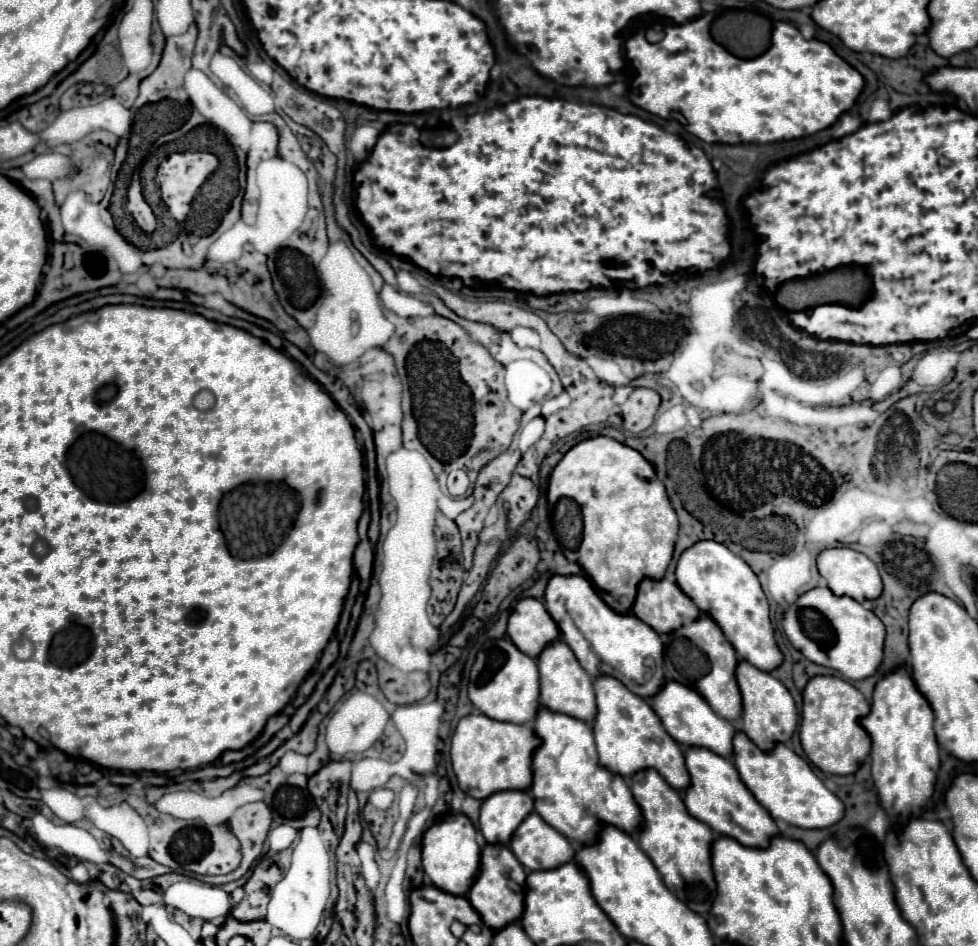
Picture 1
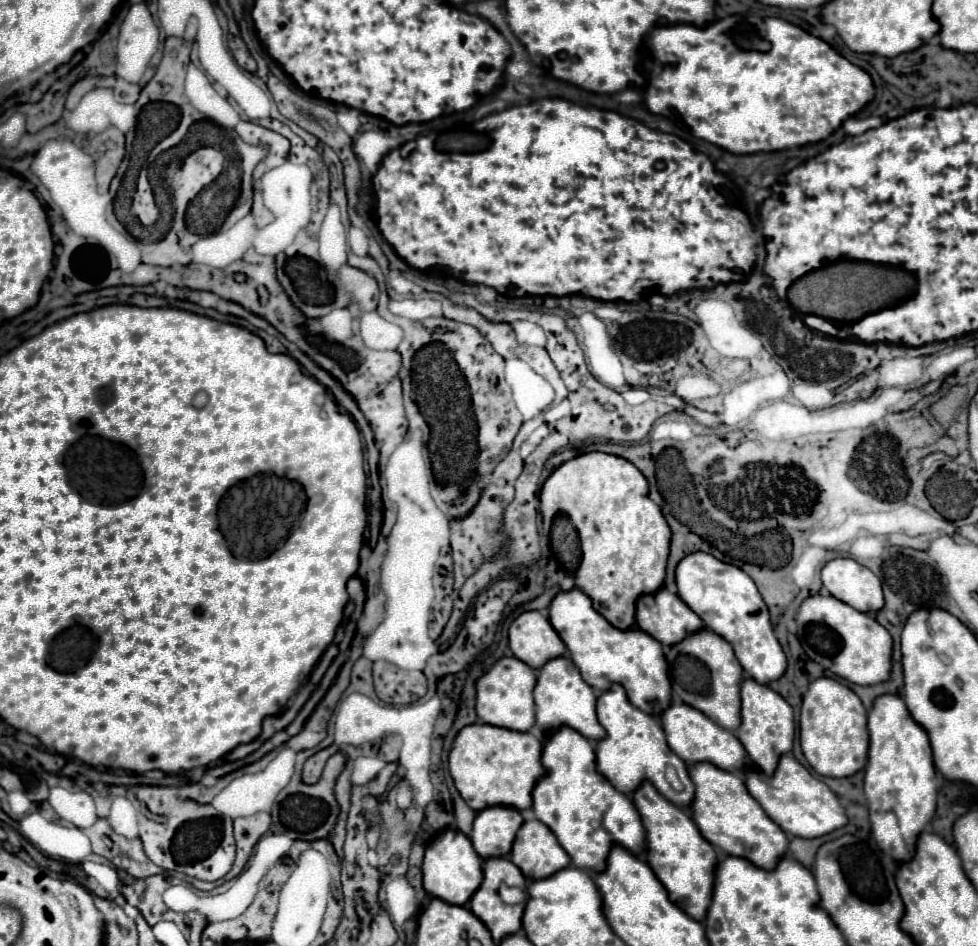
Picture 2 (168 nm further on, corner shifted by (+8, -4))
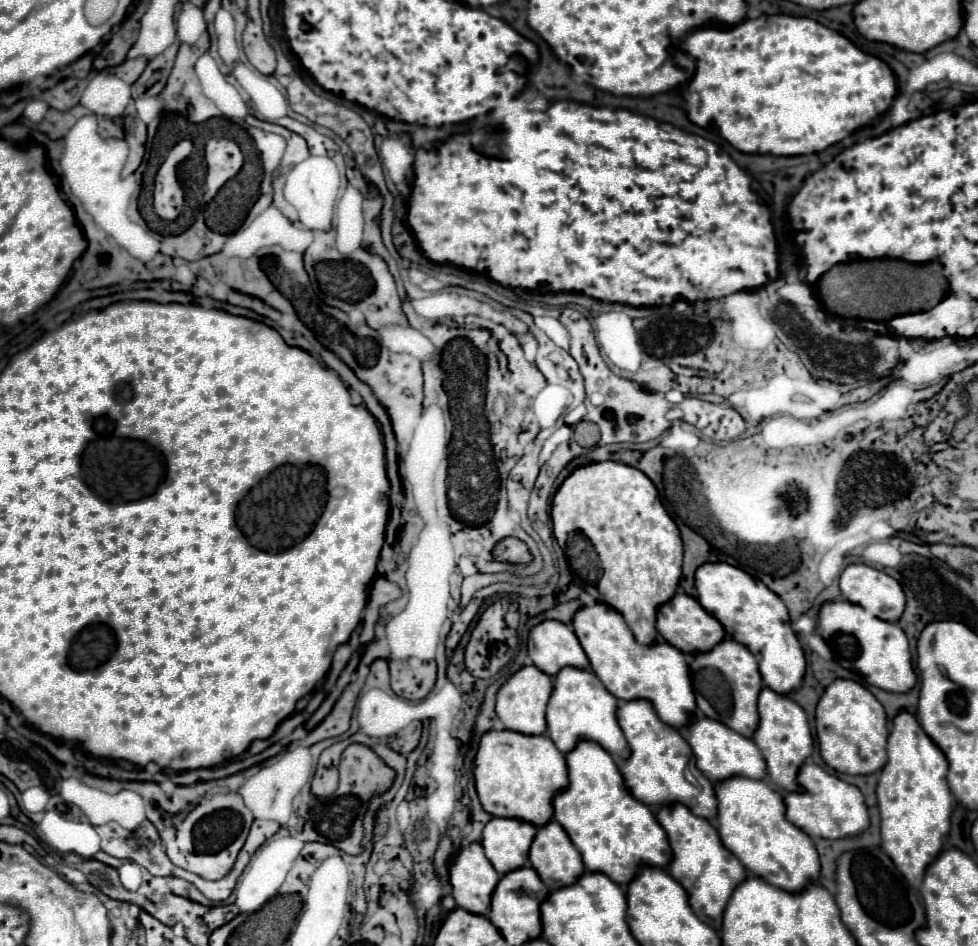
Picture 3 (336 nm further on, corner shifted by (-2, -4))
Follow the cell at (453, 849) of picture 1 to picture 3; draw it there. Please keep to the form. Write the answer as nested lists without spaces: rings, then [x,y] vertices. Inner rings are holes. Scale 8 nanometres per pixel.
[[[469,843],[449,857],[449,883],[457,907],[483,915],[489,909],[491,893],[499,881],[479,843]]]

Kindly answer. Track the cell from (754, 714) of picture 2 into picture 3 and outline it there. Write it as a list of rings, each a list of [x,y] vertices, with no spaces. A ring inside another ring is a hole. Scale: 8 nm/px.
[[[769,687],[761,689],[757,707],[759,707],[759,727],[753,735],[753,741],[763,753],[767,773],[771,775],[773,783],[785,791],[793,791],[797,789],[795,777],[801,763],[813,753],[813,737],[807,723],[807,715],[795,701],[771,691]]]

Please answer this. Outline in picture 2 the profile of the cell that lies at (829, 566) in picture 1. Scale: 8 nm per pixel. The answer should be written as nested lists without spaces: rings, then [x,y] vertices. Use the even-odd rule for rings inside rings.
[[[833,559],[821,571],[823,587],[861,613],[877,613],[883,605],[881,581],[855,559]]]

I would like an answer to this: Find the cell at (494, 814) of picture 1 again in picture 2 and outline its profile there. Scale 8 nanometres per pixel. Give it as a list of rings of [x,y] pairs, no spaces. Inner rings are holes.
[[[489,807],[477,813],[469,839],[481,859],[507,857],[521,825],[521,811],[513,807]]]

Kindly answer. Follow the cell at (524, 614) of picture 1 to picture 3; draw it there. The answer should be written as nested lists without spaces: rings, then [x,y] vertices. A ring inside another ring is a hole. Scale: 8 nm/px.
[[[543,621],[539,625],[535,625],[531,631],[529,631],[529,639],[527,639],[527,651],[529,651],[529,657],[533,659],[535,667],[541,669],[543,673],[547,675],[557,675],[561,671],[561,667],[565,665],[571,665],[571,667],[579,667],[579,669],[585,669],[589,665],[587,661],[587,655],[585,651],[581,649],[575,633],[571,631],[571,627],[567,627],[565,623],[561,621]]]

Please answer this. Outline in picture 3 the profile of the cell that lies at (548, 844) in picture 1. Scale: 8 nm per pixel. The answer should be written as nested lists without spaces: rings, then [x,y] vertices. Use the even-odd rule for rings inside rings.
[[[553,819],[537,829],[529,861],[549,891],[571,885],[585,871],[575,845]]]

